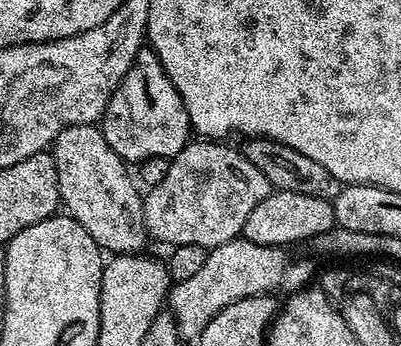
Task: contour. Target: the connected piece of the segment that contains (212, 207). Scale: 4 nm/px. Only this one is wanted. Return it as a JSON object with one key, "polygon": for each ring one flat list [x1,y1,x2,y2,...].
{"polygon":[[196,138,184,145,183,150,171,157,166,178,162,182,151,185,152,192,143,197,144,228,154,241,161,240,167,246,177,244,193,244,203,248,217,248,226,242,237,239,246,226,246,218,250,218,250,210,262,202,268,193,273,191,272,183,251,164,243,151,227,148,227,143,213,142,207,138]]}

